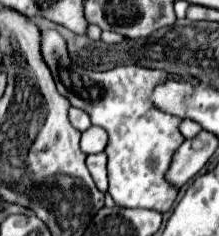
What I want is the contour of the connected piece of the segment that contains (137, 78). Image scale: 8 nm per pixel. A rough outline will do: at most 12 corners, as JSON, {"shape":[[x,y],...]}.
{"shape":[[41,31],[59,93],[109,135],[109,193],[119,207],[167,213],[165,179],[185,141],[151,103],[167,79],[139,65],[71,65]]}

